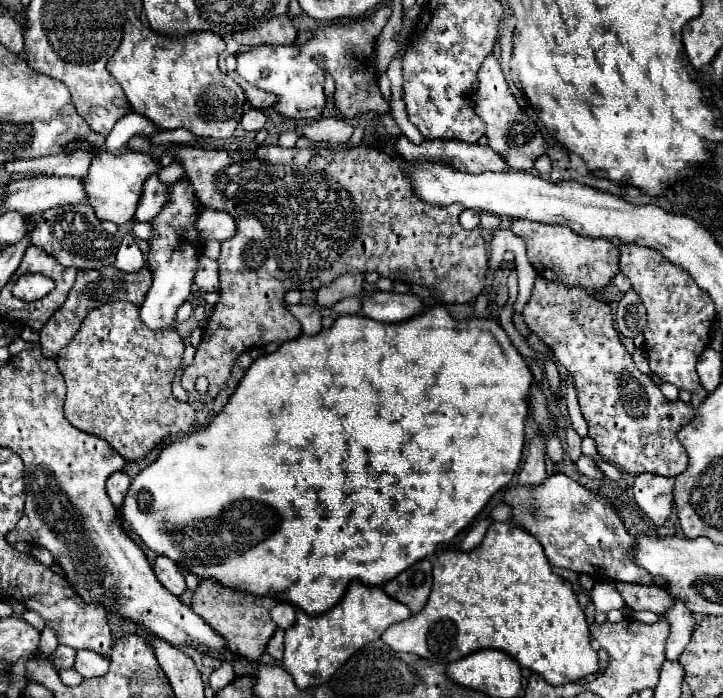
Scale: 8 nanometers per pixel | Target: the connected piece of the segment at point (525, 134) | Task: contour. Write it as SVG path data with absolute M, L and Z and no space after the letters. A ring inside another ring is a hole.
M489 53L485 57L477 77L479 77L479 85L477 85L477 91L473 97L473 107L475 107L475 113L487 125L485 135L489 139L489 147L495 153L499 153L511 169L515 167L519 171L529 171L533 167L535 159L547 151L547 143L545 143L539 127L515 101L495 53Z

